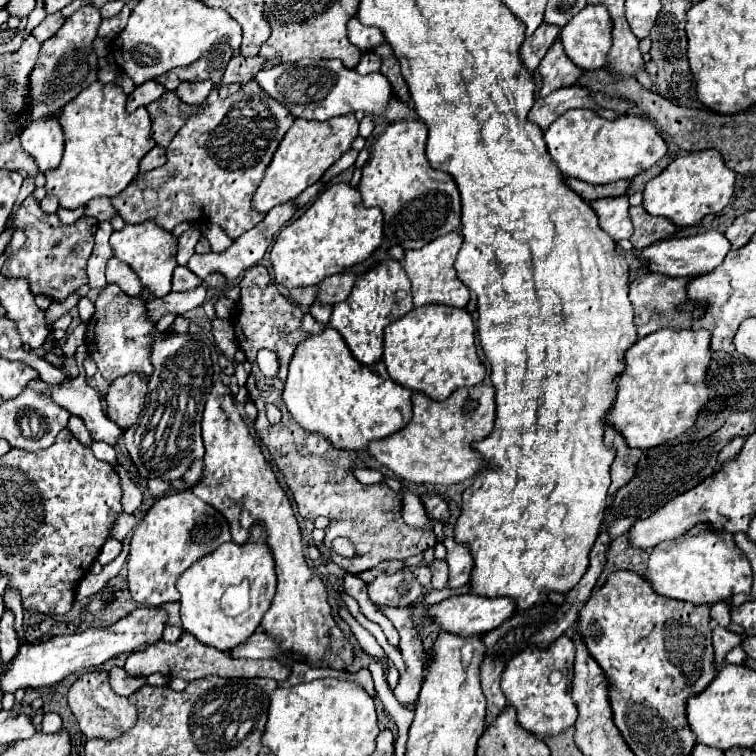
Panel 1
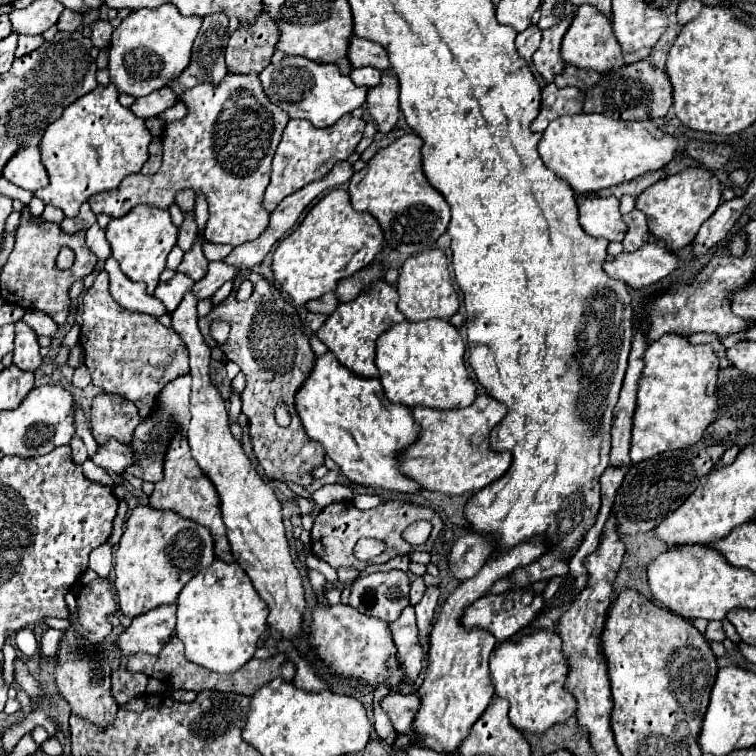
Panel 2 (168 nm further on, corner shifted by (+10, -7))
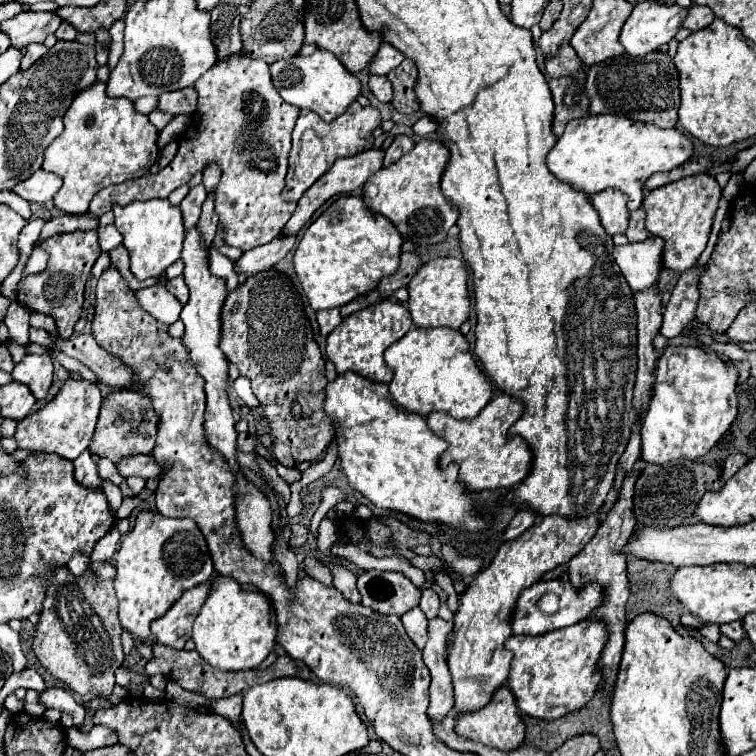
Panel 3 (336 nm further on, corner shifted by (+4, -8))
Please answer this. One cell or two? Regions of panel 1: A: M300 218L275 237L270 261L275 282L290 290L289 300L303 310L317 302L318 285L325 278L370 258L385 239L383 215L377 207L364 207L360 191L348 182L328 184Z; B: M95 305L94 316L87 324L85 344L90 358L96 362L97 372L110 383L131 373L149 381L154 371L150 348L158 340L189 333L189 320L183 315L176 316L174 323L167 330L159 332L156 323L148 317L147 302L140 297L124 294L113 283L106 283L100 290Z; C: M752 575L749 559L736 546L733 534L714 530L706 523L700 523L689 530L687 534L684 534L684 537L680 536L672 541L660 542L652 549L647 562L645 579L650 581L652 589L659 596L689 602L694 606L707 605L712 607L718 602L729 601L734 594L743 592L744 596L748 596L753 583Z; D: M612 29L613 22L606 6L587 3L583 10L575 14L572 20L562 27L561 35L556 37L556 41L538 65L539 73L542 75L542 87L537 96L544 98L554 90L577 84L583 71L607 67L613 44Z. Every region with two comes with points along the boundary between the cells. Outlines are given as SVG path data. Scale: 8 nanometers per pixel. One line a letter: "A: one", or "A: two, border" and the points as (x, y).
A: two, border (317, 285), (296, 287), (290, 290)
B: one
C: one
D: two, border (561, 35), (560, 41), (565, 55), (583, 70)

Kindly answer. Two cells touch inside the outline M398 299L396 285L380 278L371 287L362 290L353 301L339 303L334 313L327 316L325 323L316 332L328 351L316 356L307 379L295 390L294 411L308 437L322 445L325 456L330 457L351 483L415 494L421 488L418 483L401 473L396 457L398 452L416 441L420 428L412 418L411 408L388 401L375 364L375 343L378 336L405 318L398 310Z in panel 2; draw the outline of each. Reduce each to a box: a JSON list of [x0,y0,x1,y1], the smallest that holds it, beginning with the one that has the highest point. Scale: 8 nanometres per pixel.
[[316,278,404,378],[294,350,421,494]]

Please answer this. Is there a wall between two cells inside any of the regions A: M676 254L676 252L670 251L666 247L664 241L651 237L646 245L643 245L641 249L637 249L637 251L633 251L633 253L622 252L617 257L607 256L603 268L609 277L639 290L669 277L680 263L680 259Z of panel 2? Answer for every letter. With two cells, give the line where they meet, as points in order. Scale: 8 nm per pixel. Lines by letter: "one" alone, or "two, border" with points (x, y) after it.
A: one

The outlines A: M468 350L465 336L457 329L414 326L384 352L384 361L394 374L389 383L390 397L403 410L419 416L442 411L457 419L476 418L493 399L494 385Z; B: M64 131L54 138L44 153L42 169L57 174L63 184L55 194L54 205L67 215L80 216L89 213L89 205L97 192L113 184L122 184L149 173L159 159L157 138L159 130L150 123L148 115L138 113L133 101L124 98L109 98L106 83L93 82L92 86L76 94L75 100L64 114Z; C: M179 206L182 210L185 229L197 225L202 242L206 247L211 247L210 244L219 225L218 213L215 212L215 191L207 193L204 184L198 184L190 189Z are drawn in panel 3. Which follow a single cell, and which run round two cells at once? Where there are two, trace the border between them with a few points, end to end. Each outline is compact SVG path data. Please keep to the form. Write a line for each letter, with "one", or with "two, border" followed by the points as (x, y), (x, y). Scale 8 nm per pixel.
A: one
B: one
C: two, border (207, 193), (201, 203), (197, 224)

